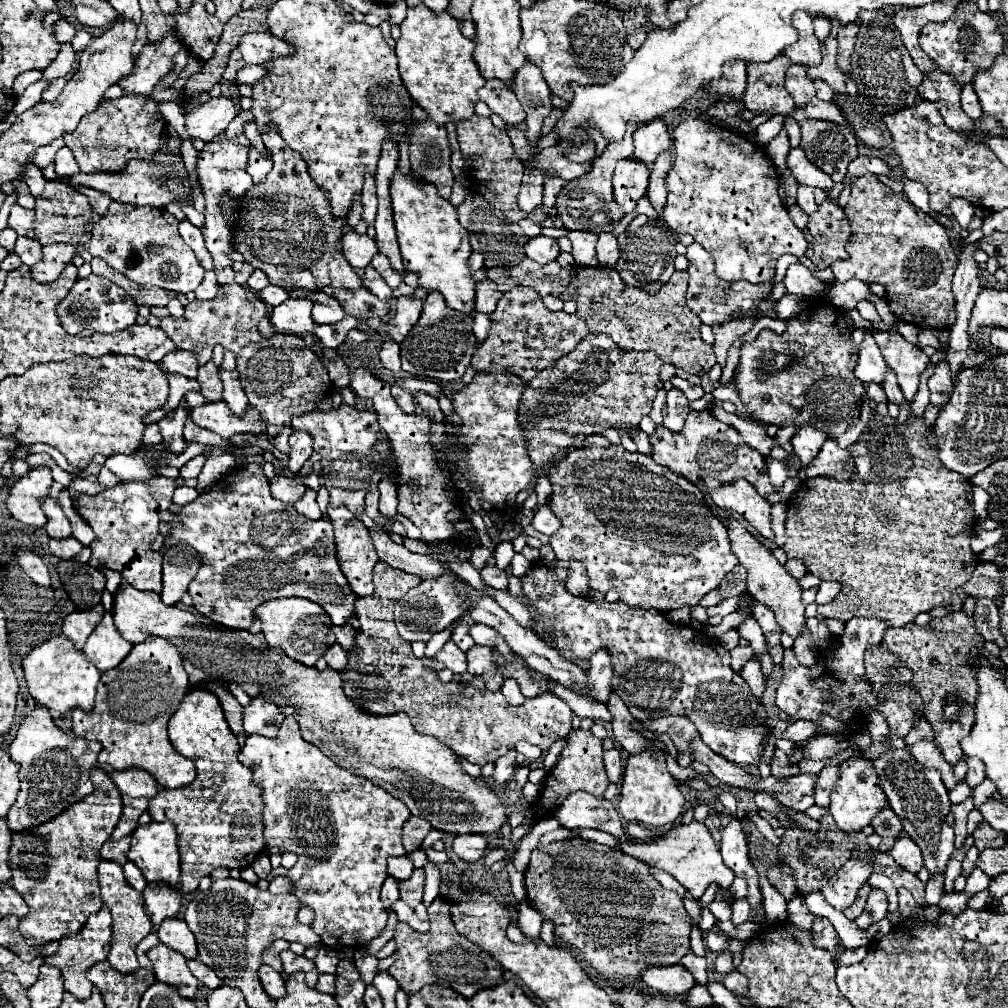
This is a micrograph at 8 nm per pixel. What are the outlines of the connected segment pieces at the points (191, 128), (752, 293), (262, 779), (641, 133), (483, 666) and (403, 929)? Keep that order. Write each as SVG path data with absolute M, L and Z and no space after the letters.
M225 96L211 98L209 102L201 104L185 118L185 130L189 138L201 138L203 142L213 140L213 136L221 134L227 124L237 116L239 106Z
M693 242L687 248L687 260L689 260L689 290L687 290L687 306L701 318L703 324L723 324L731 318L739 318L739 316L751 316L751 314L759 314L759 316L771 316L775 318L775 304L773 302L765 302L765 298L769 296L773 284L771 282L763 282L763 284L749 284L749 282L737 282L737 284L723 284L717 276L715 276L715 264L713 258L697 244Z
M285 718L281 728L279 728L279 734L275 738L265 738L265 736L259 736L259 734L251 734L247 736L247 742L245 746L241 748L239 752L239 762L243 762L245 766L249 766L253 770L253 782L263 790L263 824L265 824L265 842L267 846L279 846L281 852L295 852L299 856L297 864L289 870L289 880L293 880L295 884L295 894L297 898L307 904L309 908L315 910L315 920L313 920L313 930L319 934L321 942L329 948L343 948L343 946L353 946L353 948L361 948L365 946L369 940L377 938L383 930L385 930L385 924L387 924L387 912L381 904L381 898L379 898L379 890L381 890L381 884L385 882L387 878L387 858L391 856L401 856L401 854L407 854L403 844L401 844L401 828L405 824L405 820L411 818L409 814L409 808L397 800L395 796L391 796L389 792L385 792L381 786L369 782L367 778L361 778L361 776L355 776L347 770L343 770L341 766L337 766L331 758L327 758L325 754L321 754L315 744L311 742L305 742L301 738L301 732L299 732L299 726L293 718Z
M655 118L633 132L633 142L635 142L633 160L641 160L647 168L651 168L655 158L671 148L669 128L661 118Z
M473 646L467 654L467 664L469 664L469 674L481 676L487 682L487 688L496 692L500 690L503 684L503 676L499 668L493 664L493 650L487 646Z
M435 898L429 904L429 920L431 920L431 930L425 934L415 932L409 924L399 922L395 930L395 940L397 940L397 952L399 958L397 962L389 968L389 974L399 982L399 986L407 992L413 994L425 984L441 984L449 986L463 996L471 998L475 992L497 986L503 976L503 968L499 962L495 962L489 952L467 940L455 930L455 924L451 920L451 908L453 902L445 898Z

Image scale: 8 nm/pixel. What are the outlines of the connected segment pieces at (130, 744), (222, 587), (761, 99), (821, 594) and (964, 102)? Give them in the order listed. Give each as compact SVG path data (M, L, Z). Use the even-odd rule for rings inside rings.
M149 636L145 642L133 646L129 656L109 672L101 674L95 706L91 712L73 710L73 726L71 730L85 740L97 740L103 744L99 752L99 764L109 764L113 770L127 770L127 768L141 768L147 770L163 788L181 788L187 786L195 778L195 764L177 754L167 738L167 722L171 714L179 708L181 700L189 690L187 672L183 668L183 660L173 644L161 640L157 636Z
M247 464L187 504L177 514L183 526L169 524L171 536L165 540L165 546L187 542L203 558L201 572L193 584L189 584L197 612L221 626L247 630L257 620L255 608L261 602L299 596L317 602L333 624L353 620L353 604L357 598L345 574L339 570L335 540L325 540L325 528L321 528L321 540L317 540L317 536L309 536L305 528L297 528L293 520L269 516L269 512L281 512L281 502L273 500L263 468L259 464ZM325 556L329 556L329 572L325 572L325 564L321 564Z
M785 54L775 56L773 60L769 60L769 64L749 64L747 90L743 94L745 108L755 114L773 112L773 116L791 116L795 102L783 86L789 66L791 60Z
M831 580L831 582L821 582L819 584L819 592L817 592L817 604L825 604L825 602L831 602L839 592L841 592L841 582L837 580Z
M965 84L963 86L963 92L961 92L961 106L965 110L967 116L971 116L973 120L979 120L981 118L981 104L979 104L979 98L973 90L971 84Z

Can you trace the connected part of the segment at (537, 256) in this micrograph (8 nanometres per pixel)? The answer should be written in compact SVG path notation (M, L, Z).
M535 236L525 244L525 256L539 264L547 264L559 256L559 244L555 238Z

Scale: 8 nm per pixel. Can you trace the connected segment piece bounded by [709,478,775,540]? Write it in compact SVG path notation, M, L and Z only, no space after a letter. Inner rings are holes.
M743 478L731 480L731 484L725 484L719 490L709 492L713 502L725 510L741 514L761 536L775 540L775 534L771 530L771 518L769 518L769 502L759 496L759 492Z

